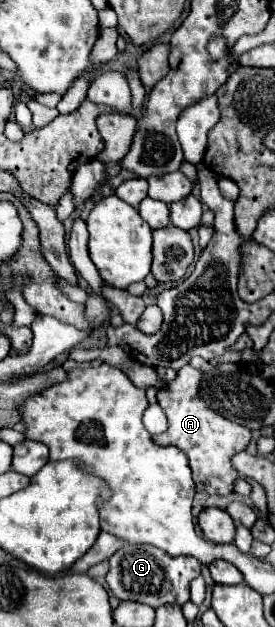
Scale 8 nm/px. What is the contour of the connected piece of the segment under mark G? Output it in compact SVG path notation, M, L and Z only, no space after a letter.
M123 546L111 560L111 568L105 578L109 590L119 600L137 600L141 604L159 608L165 604L185 604L189 600L189 584L201 574L201 566L191 556L169 556L155 546Z

